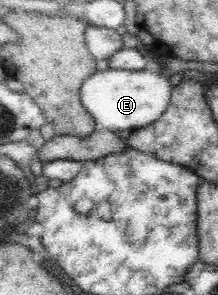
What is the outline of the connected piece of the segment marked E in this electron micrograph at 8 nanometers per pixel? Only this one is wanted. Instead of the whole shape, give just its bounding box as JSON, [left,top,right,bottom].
[79,68,171,132]

